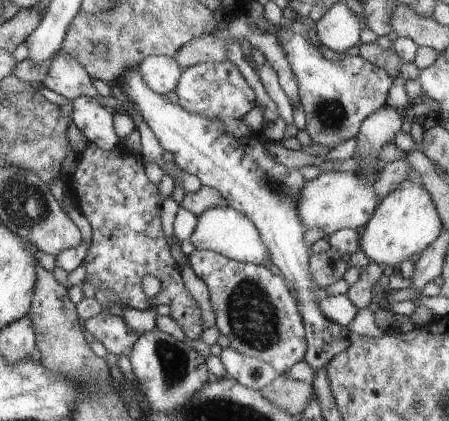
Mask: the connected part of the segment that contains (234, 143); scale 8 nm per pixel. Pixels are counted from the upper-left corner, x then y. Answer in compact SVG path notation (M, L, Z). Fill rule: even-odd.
M137 67L129 68L121 72L118 80L121 82L120 96L129 98L139 112L145 123L163 146L163 150L174 155L174 162L185 172L189 172L199 178L202 186L217 190L224 202L231 208L237 208L239 212L247 216L258 226L263 241L270 249L271 259L280 271L281 276L291 284L301 310L302 320L305 322L309 350L306 352L305 361L313 369L319 370L327 366L329 362L341 352L345 352L352 344L355 336L347 328L336 324L323 316L321 312L321 300L325 292L315 292L319 284L315 284L315 278L309 270L310 257L308 246L305 244L305 233L308 230L299 218L299 200L301 200L301 188L305 188L307 180L299 169L287 168L279 162L275 162L269 154L263 142L259 142L255 136L247 138L235 138L225 132L219 120L211 120L199 114L185 112L179 104L167 102L163 95L151 91L145 86L145 80L139 74Z

